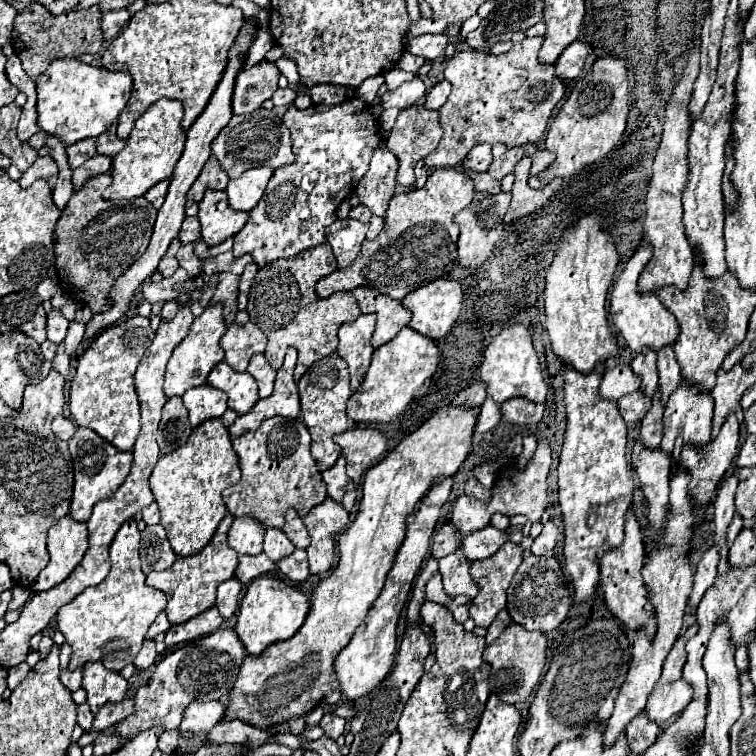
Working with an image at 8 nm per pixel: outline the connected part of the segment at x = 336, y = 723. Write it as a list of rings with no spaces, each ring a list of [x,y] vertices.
[[[325,714],[319,726],[325,730],[325,736],[337,740],[345,730],[345,720],[339,718],[339,716],[333,716],[333,714]]]

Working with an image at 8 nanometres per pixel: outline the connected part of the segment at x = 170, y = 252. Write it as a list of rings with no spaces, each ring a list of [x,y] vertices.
[[[175,238],[173,242],[171,242],[171,246],[167,248],[167,252],[165,252],[165,256],[161,258],[161,262],[159,262],[159,272],[163,274],[163,278],[171,278],[173,274],[175,274],[175,270],[177,270],[177,260],[175,260],[175,252],[179,250],[179,246],[181,246],[181,242],[179,242],[179,238]]]

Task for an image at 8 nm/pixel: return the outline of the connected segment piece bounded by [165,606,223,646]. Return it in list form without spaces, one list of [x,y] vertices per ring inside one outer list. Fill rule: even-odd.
[[[211,606],[209,610],[205,610],[203,614],[183,622],[183,624],[177,624],[177,626],[171,626],[167,630],[167,636],[165,636],[165,644],[167,646],[173,646],[173,644],[179,644],[179,642],[187,642],[187,640],[195,640],[195,638],[201,638],[201,636],[207,636],[211,632],[215,632],[219,626],[223,624],[223,616],[219,614],[219,610],[215,606]]]

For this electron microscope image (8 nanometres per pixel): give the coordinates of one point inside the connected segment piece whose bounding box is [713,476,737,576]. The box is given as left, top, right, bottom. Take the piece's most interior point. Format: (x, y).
(724, 505)

